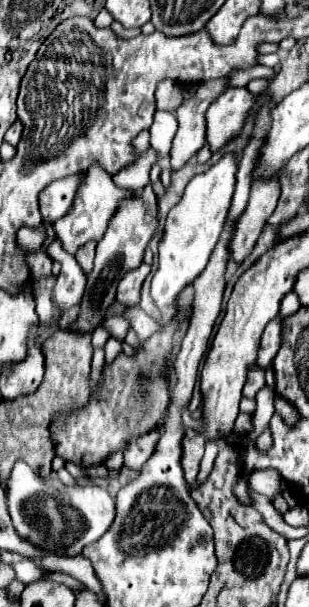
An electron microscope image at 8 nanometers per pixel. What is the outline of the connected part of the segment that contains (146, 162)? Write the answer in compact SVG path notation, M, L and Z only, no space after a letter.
M149 148L133 166L127 166L121 172L117 172L117 176L113 176L113 182L117 182L117 186L123 186L125 190L141 192L149 184L149 168L155 162L157 162L155 150Z

